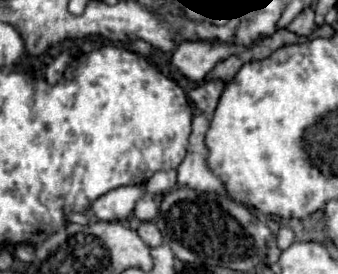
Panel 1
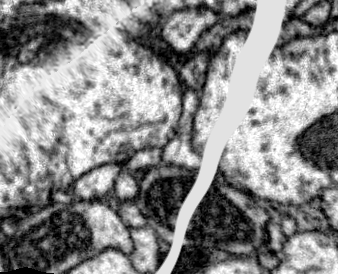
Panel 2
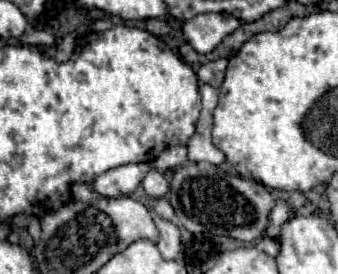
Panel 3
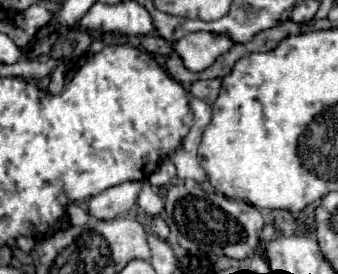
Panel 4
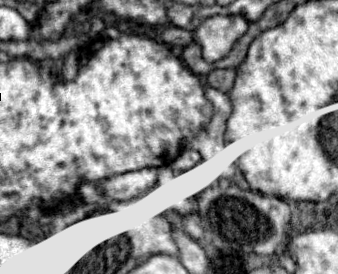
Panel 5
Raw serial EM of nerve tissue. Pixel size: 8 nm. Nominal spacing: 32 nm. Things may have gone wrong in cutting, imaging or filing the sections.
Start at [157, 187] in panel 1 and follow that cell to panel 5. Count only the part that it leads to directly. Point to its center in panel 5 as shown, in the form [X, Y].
[189, 160]

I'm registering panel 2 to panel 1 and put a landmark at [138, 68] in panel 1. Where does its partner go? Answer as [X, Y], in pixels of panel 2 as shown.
[129, 52]

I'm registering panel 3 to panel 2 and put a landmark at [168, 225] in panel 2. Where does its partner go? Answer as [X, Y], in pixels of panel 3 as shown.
[190, 217]

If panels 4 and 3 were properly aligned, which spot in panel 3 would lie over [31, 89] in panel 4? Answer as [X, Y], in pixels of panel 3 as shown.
[37, 60]

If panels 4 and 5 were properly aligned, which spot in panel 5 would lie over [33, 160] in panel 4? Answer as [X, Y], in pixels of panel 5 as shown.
[47, 144]

